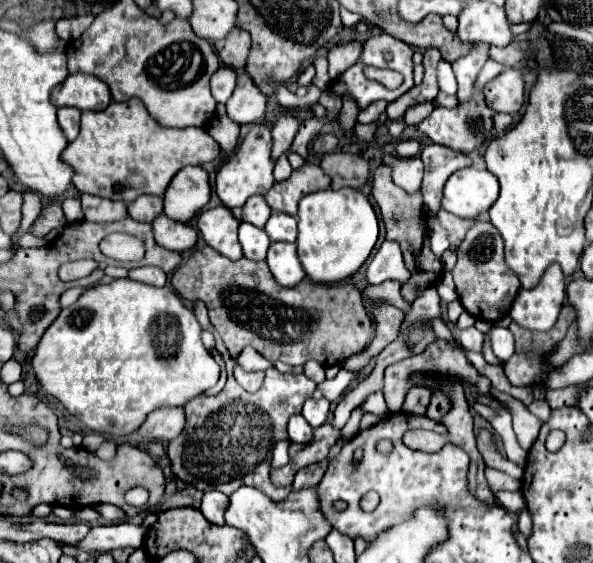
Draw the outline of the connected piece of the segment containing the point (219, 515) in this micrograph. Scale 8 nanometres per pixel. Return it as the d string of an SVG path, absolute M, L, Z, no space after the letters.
M206 492L202 498L202 514L212 524L224 524L224 510L228 508L228 496L222 492Z

